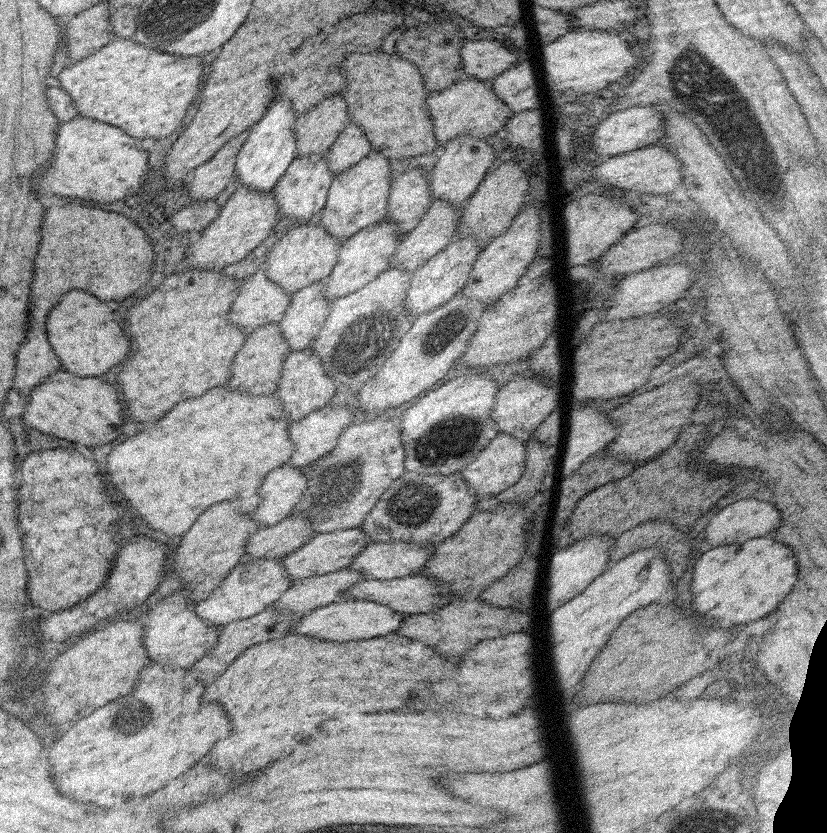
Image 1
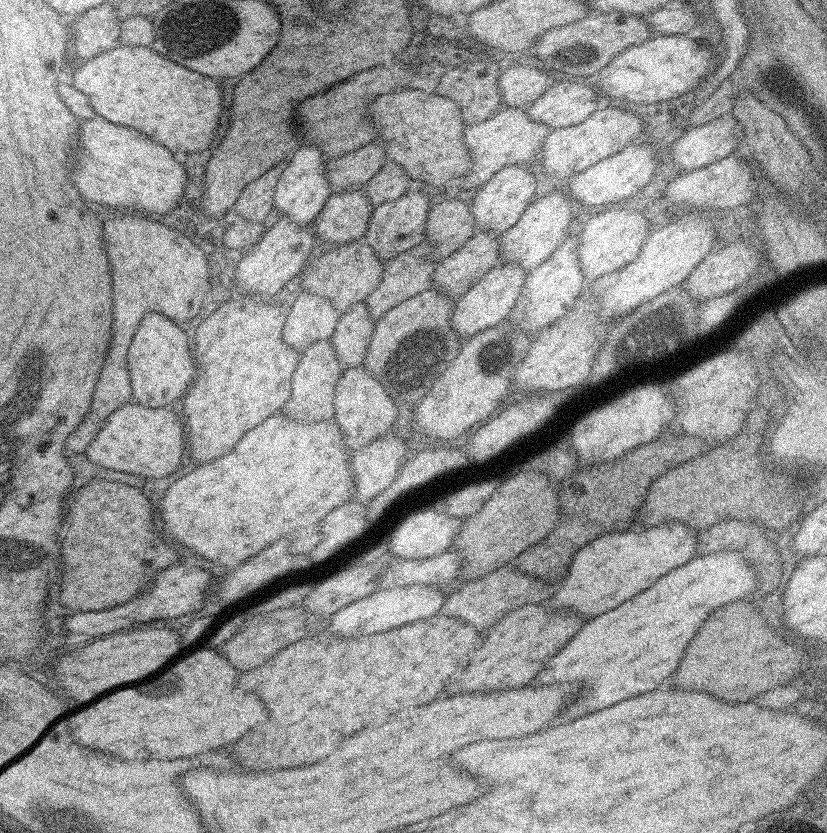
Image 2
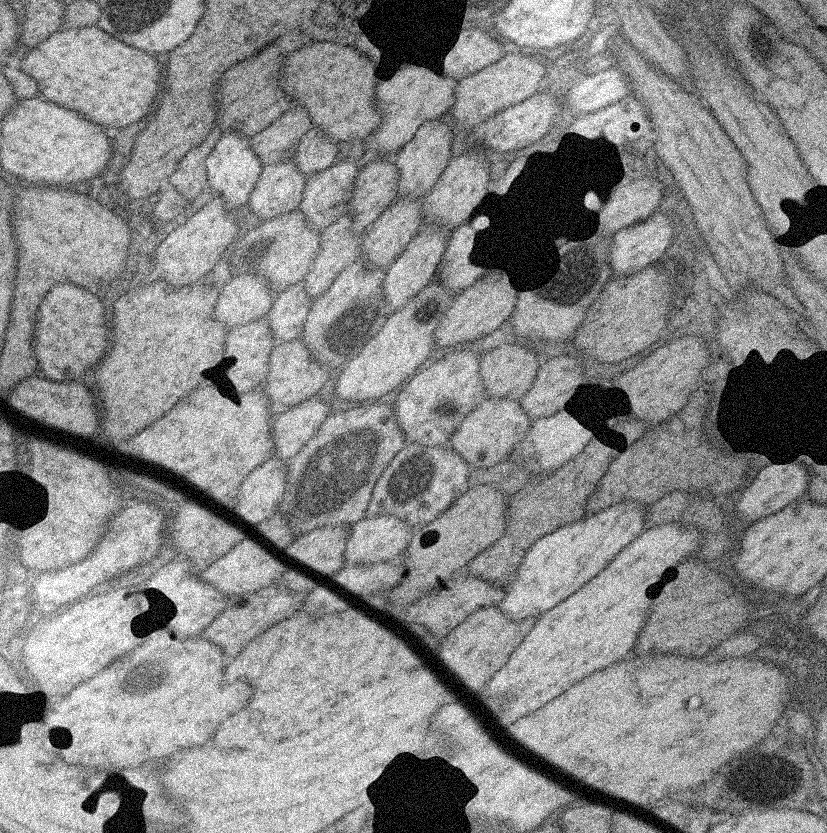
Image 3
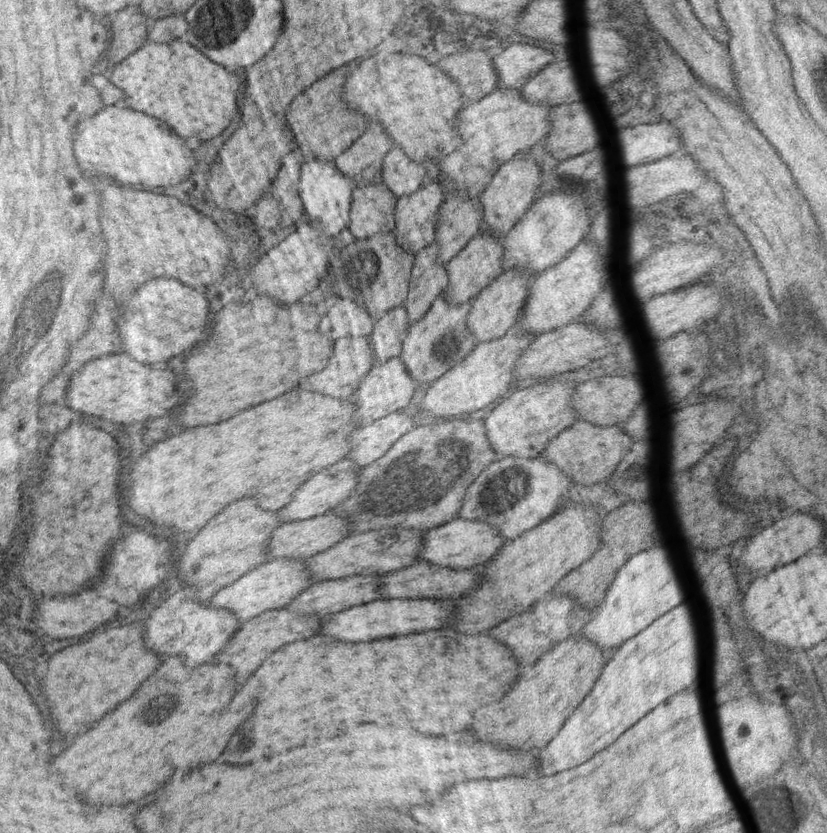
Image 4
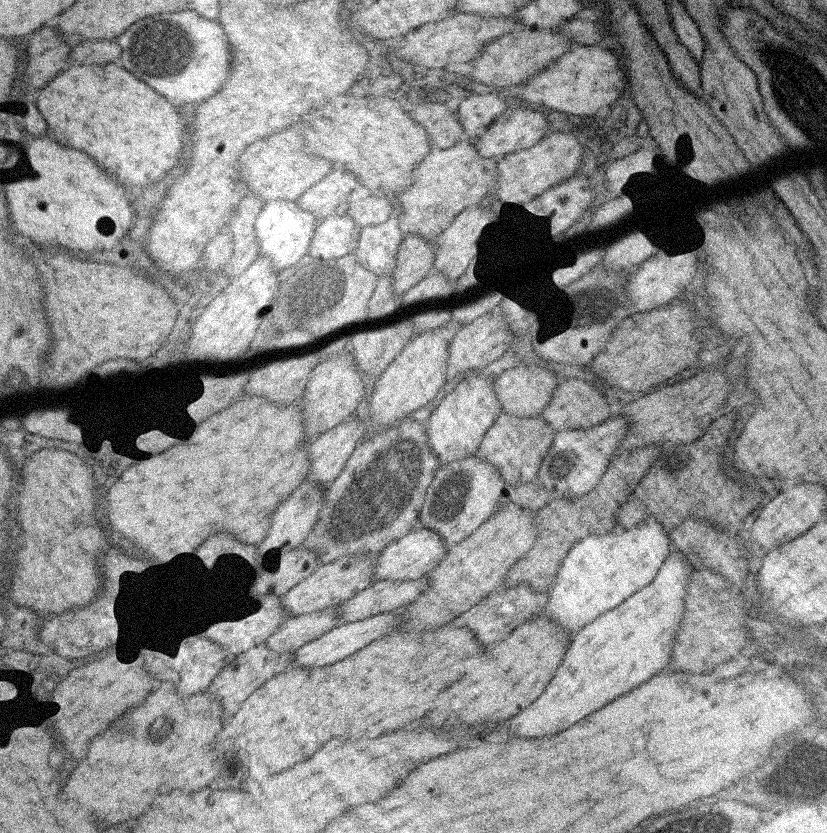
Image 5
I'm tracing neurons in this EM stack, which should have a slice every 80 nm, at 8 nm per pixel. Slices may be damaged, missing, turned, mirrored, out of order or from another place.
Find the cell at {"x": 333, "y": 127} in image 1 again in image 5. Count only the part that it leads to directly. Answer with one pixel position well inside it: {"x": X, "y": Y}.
{"x": 329, "y": 198}

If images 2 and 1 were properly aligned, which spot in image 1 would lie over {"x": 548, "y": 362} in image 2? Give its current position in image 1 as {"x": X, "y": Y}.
{"x": 480, "y": 346}

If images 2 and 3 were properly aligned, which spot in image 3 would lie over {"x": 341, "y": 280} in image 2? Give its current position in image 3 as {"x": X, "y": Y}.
{"x": 286, "y": 249}

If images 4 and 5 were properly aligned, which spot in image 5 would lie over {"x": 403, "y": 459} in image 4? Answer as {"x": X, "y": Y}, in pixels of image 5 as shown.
{"x": 370, "y": 468}

